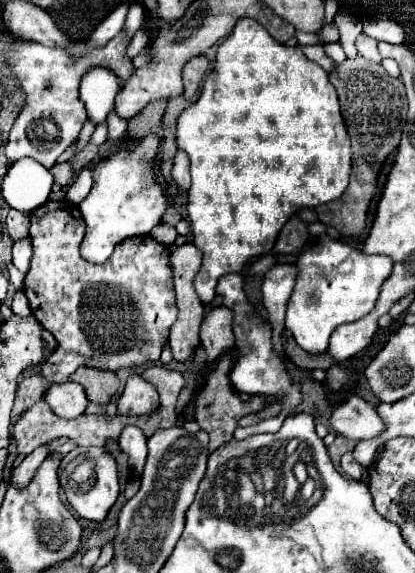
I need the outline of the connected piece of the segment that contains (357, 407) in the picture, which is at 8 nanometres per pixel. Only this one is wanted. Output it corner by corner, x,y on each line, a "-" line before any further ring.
356,395
334,409
330,423
334,431
354,441
374,439
386,431
386,425
376,409

